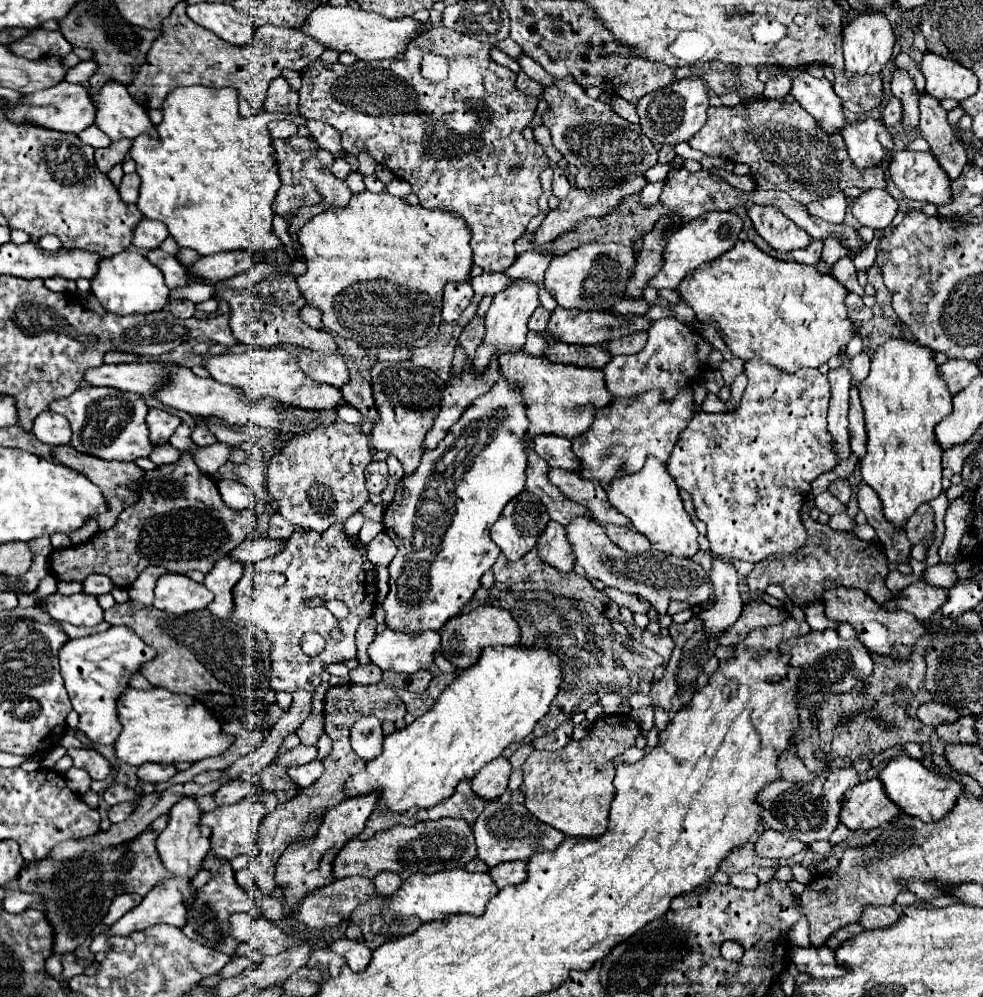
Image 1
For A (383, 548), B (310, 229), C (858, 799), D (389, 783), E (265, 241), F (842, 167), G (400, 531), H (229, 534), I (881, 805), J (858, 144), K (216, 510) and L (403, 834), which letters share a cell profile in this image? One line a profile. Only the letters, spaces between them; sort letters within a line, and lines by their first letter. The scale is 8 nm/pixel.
A
B
C I
D
E
F
G
H K
J
L

